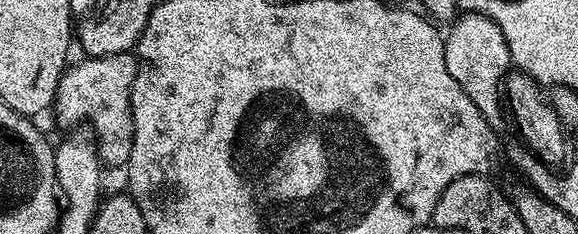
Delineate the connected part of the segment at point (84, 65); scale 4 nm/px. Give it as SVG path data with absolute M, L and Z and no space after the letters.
M118 53L110 57L98 57L97 59L84 57L81 60L81 63L74 64L75 62L73 62L65 70L64 76L58 81L54 104L56 119L64 127L76 127L79 123L84 122L92 123L93 129L96 130L94 143L98 148L101 160L107 166L109 163L112 167L123 168L130 157L132 134L134 133L134 125L132 124L132 86L134 85L134 77L138 66L137 56L132 53Z

